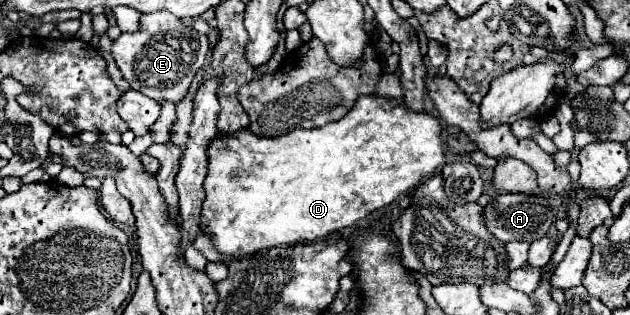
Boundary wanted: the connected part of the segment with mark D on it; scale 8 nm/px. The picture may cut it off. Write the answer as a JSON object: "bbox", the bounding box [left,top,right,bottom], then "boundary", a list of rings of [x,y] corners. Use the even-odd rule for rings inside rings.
{"bbox":[201,95,445,257],"boundary":[[[361,95],[353,109],[341,117],[339,121],[327,123],[325,127],[317,127],[317,129],[295,129],[289,131],[287,135],[281,137],[257,137],[251,131],[243,129],[237,131],[231,137],[215,137],[209,145],[209,171],[205,177],[205,203],[201,209],[201,231],[205,231],[213,241],[215,247],[225,253],[225,255],[233,255],[233,257],[243,257],[243,255],[253,255],[261,249],[271,249],[271,247],[283,247],[283,245],[295,245],[299,241],[315,241],[315,239],[323,239],[325,235],[329,235],[331,231],[341,231],[347,229],[351,225],[355,225],[359,219],[367,217],[369,213],[387,207],[389,203],[393,203],[397,197],[401,197],[403,193],[411,191],[413,187],[419,185],[419,181],[427,179],[429,175],[435,173],[435,169],[441,169],[445,165],[445,141],[443,141],[443,129],[441,129],[441,121],[433,115],[429,115],[427,111],[413,111],[411,107],[405,105],[403,99],[399,99],[397,105],[391,103],[391,97],[379,97],[379,95]]]}

